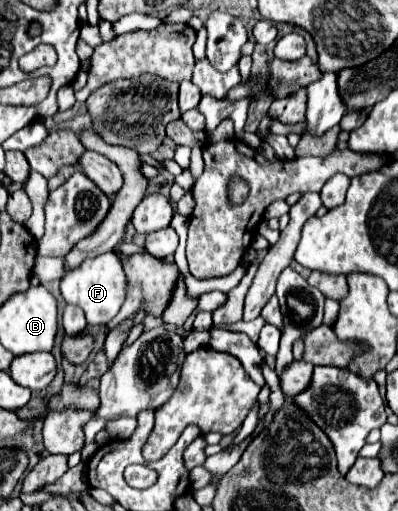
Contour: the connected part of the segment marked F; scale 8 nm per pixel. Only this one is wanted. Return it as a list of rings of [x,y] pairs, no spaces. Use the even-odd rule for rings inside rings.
[[[106,252],[94,260],[92,258],[84,260],[78,270],[66,272],[62,278],[60,290],[62,290],[62,296],[68,304],[80,306],[84,310],[88,324],[104,326],[122,308],[122,304],[126,300],[126,292],[128,292],[128,278],[126,278],[126,272],[122,268],[122,260],[118,258],[118,254]]]

